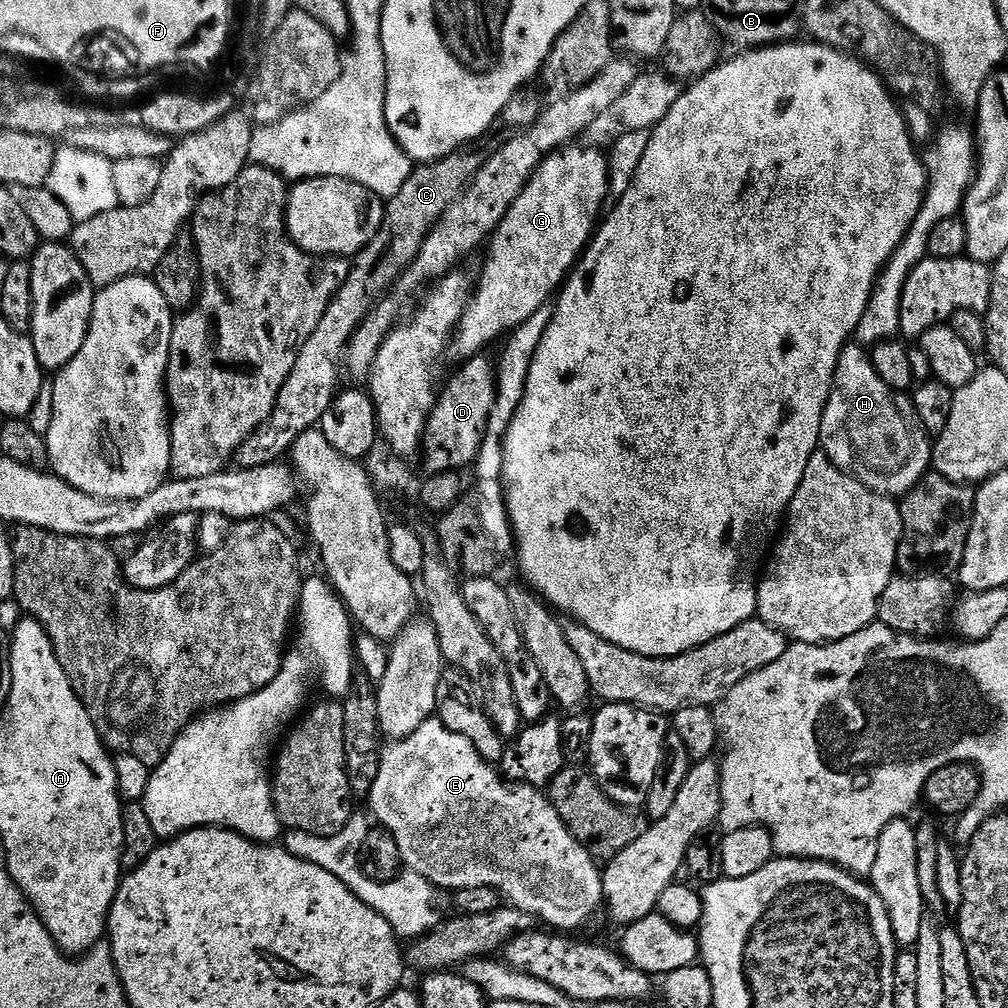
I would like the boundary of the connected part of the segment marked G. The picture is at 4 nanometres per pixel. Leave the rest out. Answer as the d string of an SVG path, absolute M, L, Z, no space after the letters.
M565 146L555 151L536 167L536 173L487 241L488 257L484 260L484 269L480 272L480 280L478 276L475 281L472 299L464 307L460 325L456 327L456 335L450 345L450 356L456 362L481 355L491 340L498 339L500 335L503 337L519 324L526 323L543 304L549 303L548 295L552 291L555 293L567 281L576 261L583 256L605 211L604 203L610 200L608 156L600 153L603 151L596 146L576 147Z

